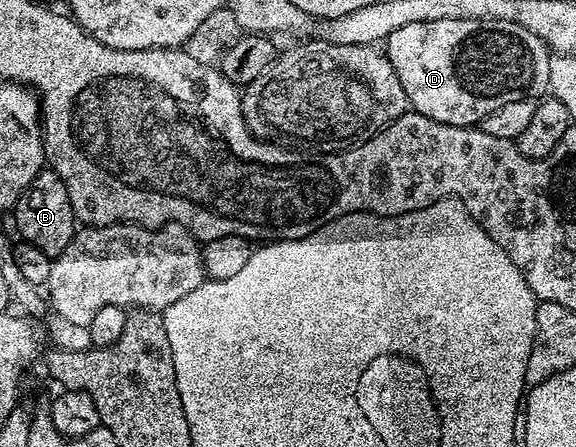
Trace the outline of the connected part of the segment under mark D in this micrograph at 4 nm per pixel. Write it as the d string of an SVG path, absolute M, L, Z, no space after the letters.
M474 19L406 23L388 37L386 56L406 91L409 106L447 125L476 127L486 115L508 104L540 99L549 92L550 50L516 23Z

